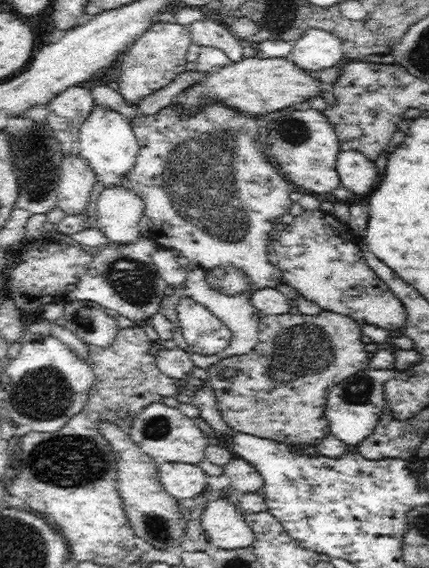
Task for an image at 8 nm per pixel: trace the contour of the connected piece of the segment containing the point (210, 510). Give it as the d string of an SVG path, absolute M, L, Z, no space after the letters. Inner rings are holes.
M216 493L209 498L206 508L202 511L200 523L208 544L217 548L238 549L238 547L251 547L254 543L254 530L246 523L244 513L236 504L228 502L226 493Z

